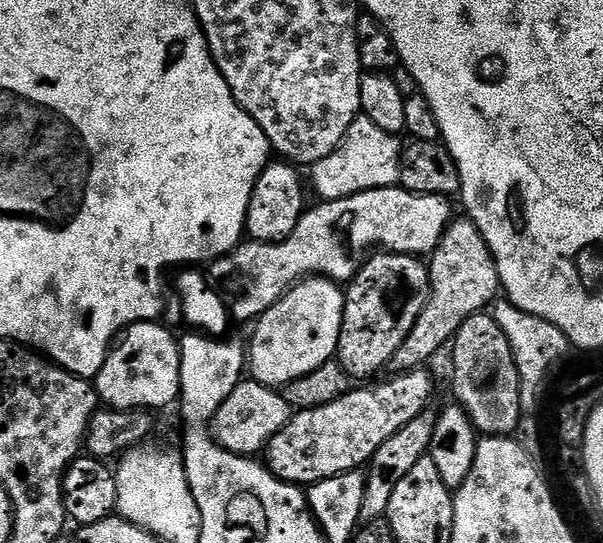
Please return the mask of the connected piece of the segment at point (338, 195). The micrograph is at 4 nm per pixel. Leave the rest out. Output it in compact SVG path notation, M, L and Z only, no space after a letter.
M358 116L336 151L317 161L309 170L315 191L322 201L335 201L364 191L397 186L402 176L402 146L403 142L395 134L376 127L372 119Z

